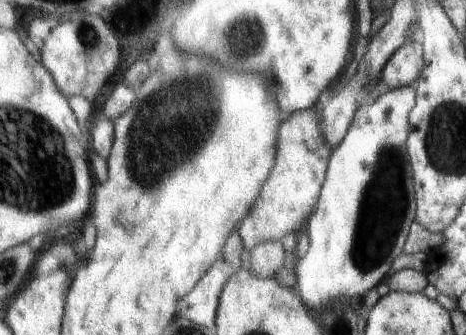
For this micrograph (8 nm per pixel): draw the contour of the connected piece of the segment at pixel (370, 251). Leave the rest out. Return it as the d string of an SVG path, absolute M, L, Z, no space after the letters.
M412 86L402 87L396 90L385 91L379 99L371 106L359 105L357 111L354 113L351 125L348 132L342 139L339 146L336 146L330 155L329 167L326 170L326 179L322 187L320 198L318 199L318 207L315 213L311 216L310 222L305 228L305 232L309 235L309 248L307 253L300 259L297 259L296 268L296 285L295 289L299 290L299 295L303 298L303 303L307 304L309 310L319 316L320 313L328 307L328 303L335 298L358 297L363 299L363 293L367 293L369 289L373 289L389 271L391 265L394 265L397 255L403 251L405 239L409 235L409 227L416 219L416 197L413 185L413 178L411 175L411 166L408 158L408 151L406 148L406 141L411 131L411 124L409 123L409 112L417 105L417 92Z

